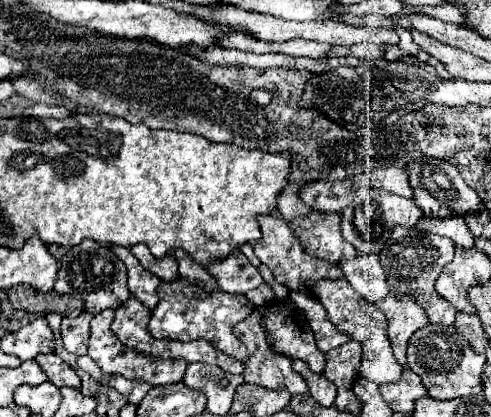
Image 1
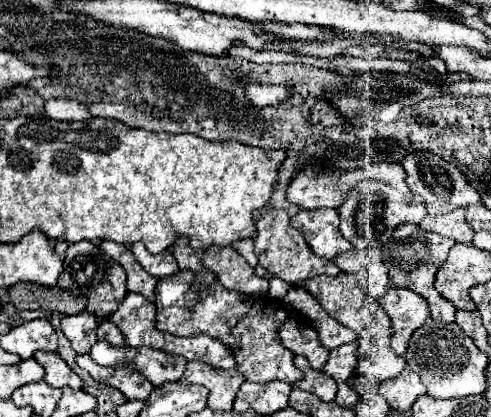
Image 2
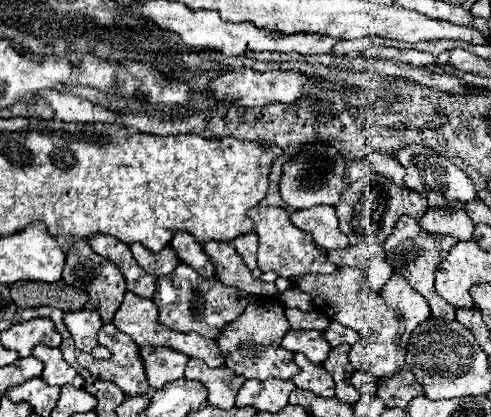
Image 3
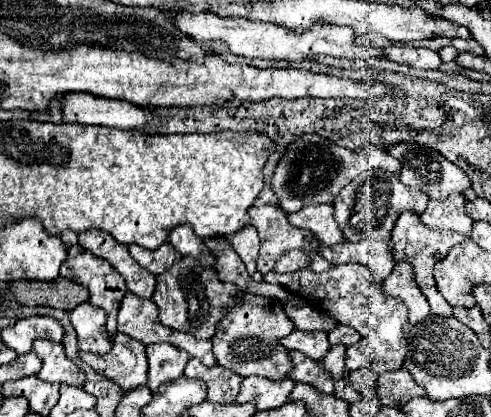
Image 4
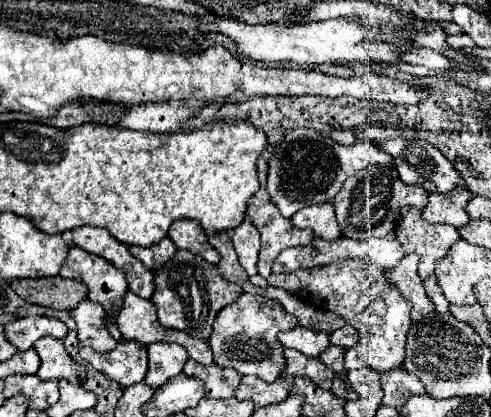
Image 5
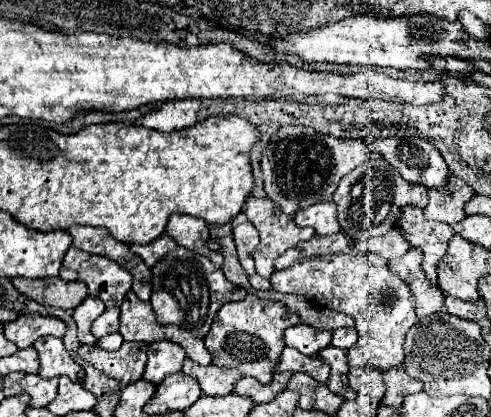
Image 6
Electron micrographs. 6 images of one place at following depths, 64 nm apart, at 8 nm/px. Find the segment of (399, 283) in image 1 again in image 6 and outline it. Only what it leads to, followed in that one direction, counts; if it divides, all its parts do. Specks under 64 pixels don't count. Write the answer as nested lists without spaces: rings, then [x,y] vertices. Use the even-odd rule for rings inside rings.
[[[416,206],[404,208],[400,216],[400,232],[408,240],[412,248],[420,248],[424,252],[422,268],[432,284],[438,284],[436,280],[436,264],[442,260],[442,256],[448,250],[448,240],[454,236],[454,230],[448,224],[432,222],[424,218],[424,212]]]

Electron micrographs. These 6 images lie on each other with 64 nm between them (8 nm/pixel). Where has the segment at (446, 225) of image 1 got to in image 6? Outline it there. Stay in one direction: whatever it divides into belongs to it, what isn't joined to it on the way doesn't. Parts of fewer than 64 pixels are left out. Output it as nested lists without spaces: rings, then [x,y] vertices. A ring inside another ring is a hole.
[[[448,176],[448,184],[444,188],[430,188],[428,190],[428,206],[424,208],[424,216],[428,220],[454,224],[466,218],[464,204],[474,196],[472,188],[456,178]]]

